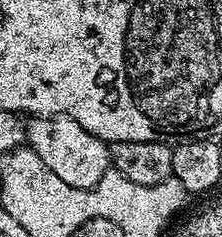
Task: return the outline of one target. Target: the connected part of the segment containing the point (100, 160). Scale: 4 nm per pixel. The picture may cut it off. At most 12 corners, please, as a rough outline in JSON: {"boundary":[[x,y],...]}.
{"boundary":[[34,117],[26,145],[68,187],[95,189],[111,146],[71,117]]}

